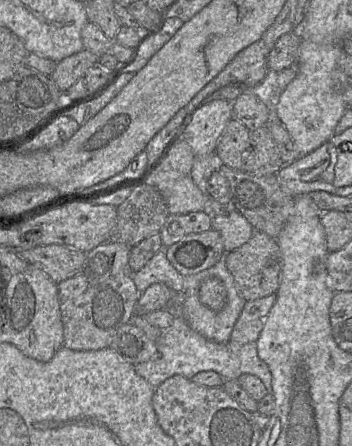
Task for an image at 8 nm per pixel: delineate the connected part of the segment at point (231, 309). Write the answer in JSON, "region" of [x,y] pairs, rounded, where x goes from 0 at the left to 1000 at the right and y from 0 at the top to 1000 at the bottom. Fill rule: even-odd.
{"region":[[[648,567],[631,570],[625,583],[594,603],[585,603],[568,612],[523,619],[526,639],[520,646],[520,682],[514,686],[514,706],[528,720],[528,724],[560,747],[574,751],[588,762],[614,767],[614,769],[645,769],[653,762],[665,729],[670,726],[693,686],[702,677],[688,661],[682,659],[676,643],[670,641],[665,621],[651,610],[642,599],[642,572]],[[608,621],[622,626],[642,646],[645,652],[645,673],[642,682],[625,697],[605,697],[588,686],[580,686],[565,673],[565,646],[571,635],[594,623]]]}

